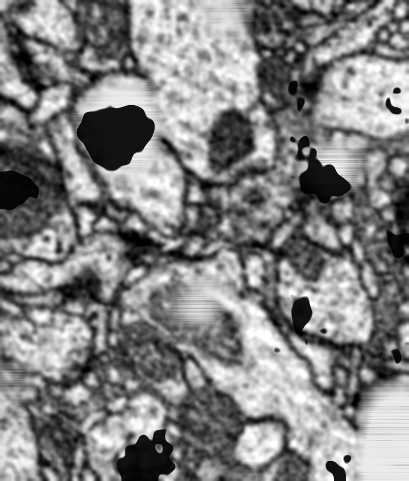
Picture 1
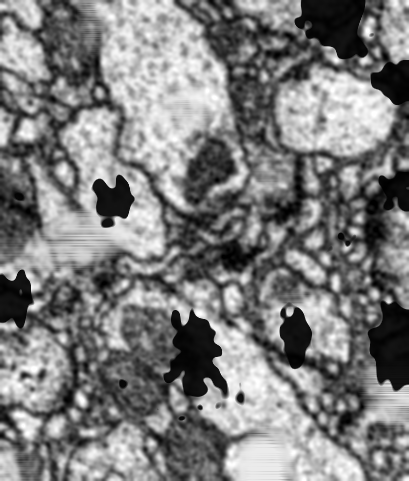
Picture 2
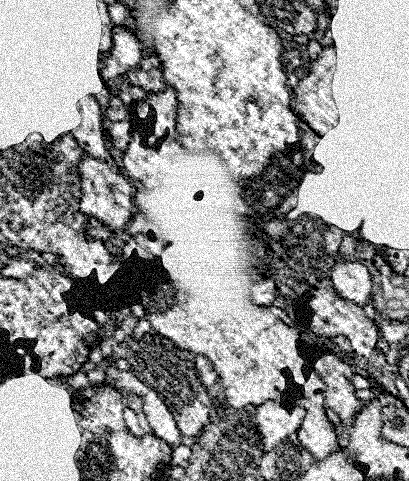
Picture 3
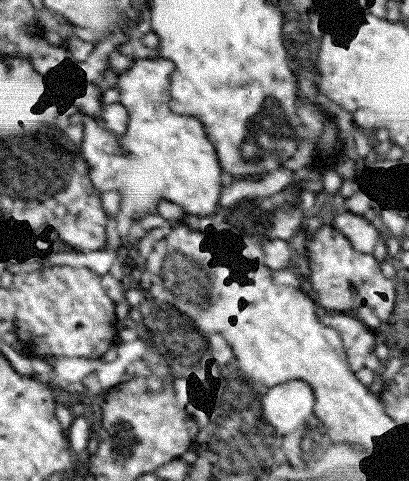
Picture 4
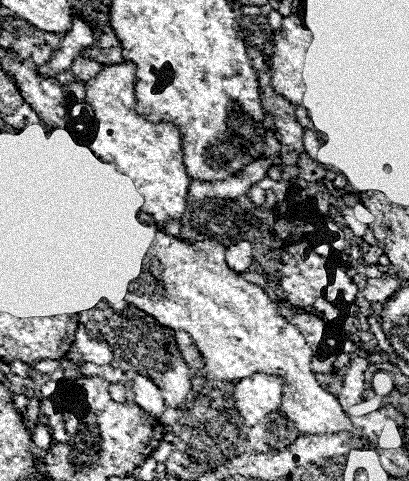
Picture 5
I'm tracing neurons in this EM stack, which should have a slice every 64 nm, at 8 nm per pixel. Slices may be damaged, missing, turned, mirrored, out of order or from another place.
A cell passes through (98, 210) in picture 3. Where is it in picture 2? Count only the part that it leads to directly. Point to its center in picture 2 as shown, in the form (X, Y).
(59, 222)

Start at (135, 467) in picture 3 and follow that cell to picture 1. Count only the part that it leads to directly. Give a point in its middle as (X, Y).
(143, 424)

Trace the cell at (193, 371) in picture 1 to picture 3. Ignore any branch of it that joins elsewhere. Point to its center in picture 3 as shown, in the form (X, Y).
(204, 367)

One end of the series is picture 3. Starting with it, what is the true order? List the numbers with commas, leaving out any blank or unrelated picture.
3, 5, 4, 2, 1

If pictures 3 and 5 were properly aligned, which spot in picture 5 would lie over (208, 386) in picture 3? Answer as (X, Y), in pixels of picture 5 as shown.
(191, 361)

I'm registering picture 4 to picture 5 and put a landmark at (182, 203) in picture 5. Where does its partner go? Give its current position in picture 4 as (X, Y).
(219, 204)

